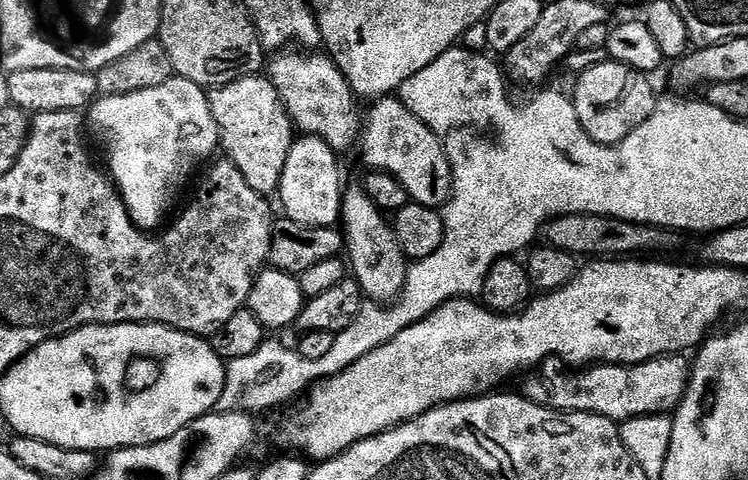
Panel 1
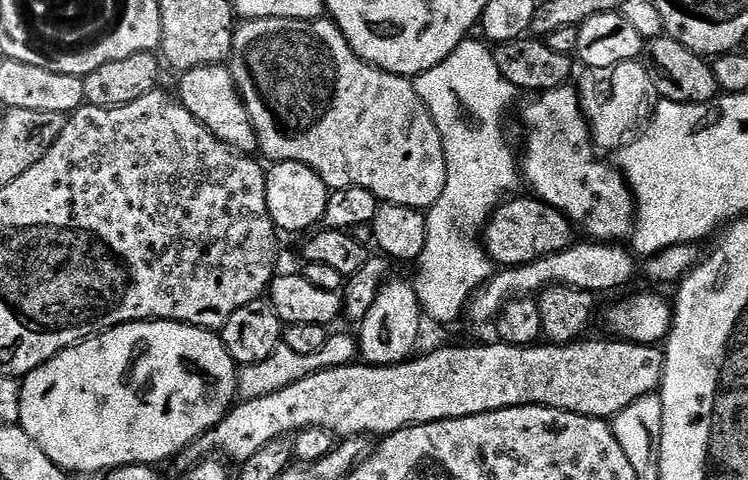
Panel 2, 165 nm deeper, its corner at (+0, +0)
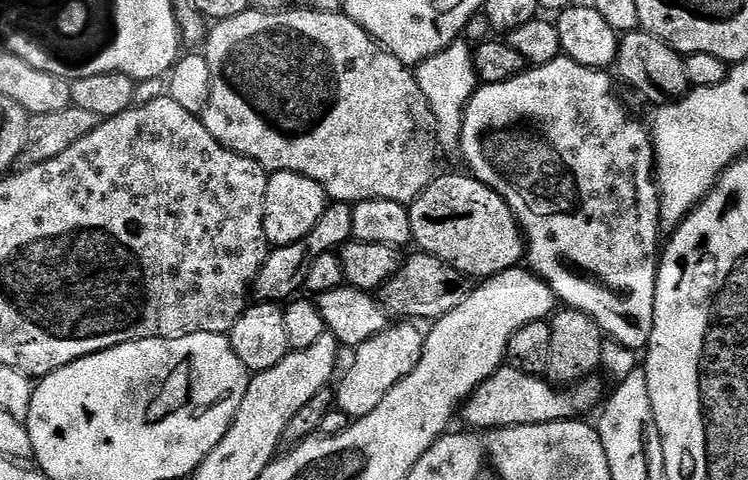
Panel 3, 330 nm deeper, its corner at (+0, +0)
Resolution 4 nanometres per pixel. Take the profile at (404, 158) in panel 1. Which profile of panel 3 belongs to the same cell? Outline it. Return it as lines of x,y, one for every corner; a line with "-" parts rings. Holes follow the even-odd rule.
294,6
289,12
285,10
249,10
234,18
213,23
206,36
202,55
210,68
210,98
206,102
202,119
206,130
224,148
234,150
243,156
249,156
269,173
293,172
313,179
325,192
327,199
342,204
357,204
363,200
386,198
390,202
411,204
422,190
437,175
436,152
438,153
438,133
436,119
430,110
426,94
418,86
413,69
402,63
394,54
390,54
358,22
337,10
334,12
317,12
312,8

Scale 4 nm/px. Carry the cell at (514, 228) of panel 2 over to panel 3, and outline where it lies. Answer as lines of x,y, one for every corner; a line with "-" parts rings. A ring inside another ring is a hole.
471,174
463,175
437,175
408,205
415,247
442,258
469,278
496,276
517,267
525,259
526,241
516,216
490,186

